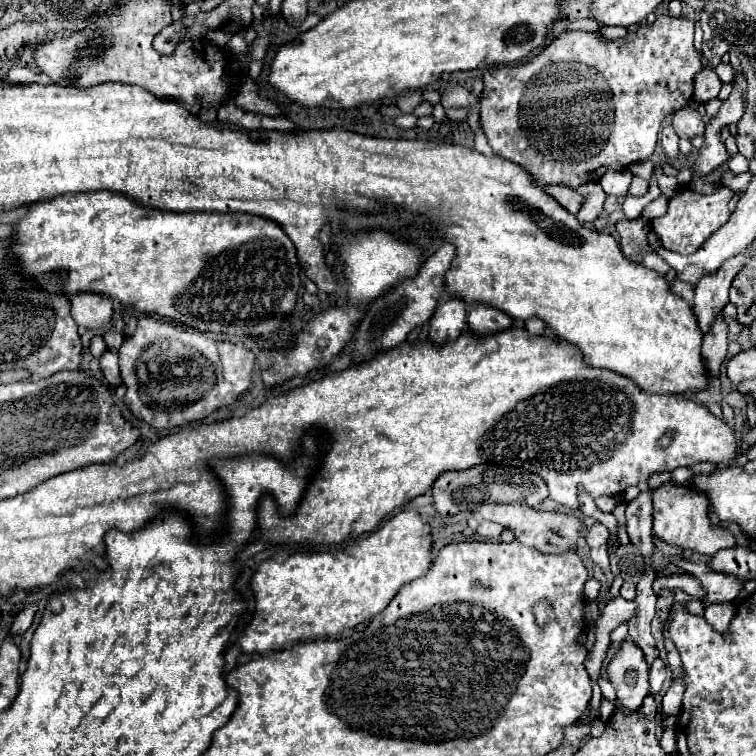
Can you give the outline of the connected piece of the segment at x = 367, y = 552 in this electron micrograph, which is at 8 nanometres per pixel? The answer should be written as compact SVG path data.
M404 510L404 512L396 514L396 516L392 516L388 522L384 522L384 524L382 524L376 532L372 532L372 534L364 536L364 538L362 538L362 542L350 544L346 550L298 552L298 554L290 556L286 562L264 562L264 564L258 568L258 572L254 574L254 578L252 578L252 590L254 590L254 594L256 594L256 614L254 614L252 622L246 626L244 634L238 638L240 648L242 648L244 652L248 652L248 654L252 654L252 652L258 652L258 654L264 654L264 652L276 652L276 650L290 648L290 646L294 646L294 644L298 644L298 642L312 640L312 638L338 638L338 636L342 634L342 630L344 630L344 628L354 628L354 626L356 626L356 624L360 624L360 622L372 620L376 614L380 614L380 612L388 606L388 602L396 596L396 592L398 592L404 584L408 584L408 582L412 582L412 580L422 578L422 576L426 576L426 574L428 574L428 570L430 570L430 566L432 566L432 558L430 558L432 546L434 546L434 542L432 542L430 524L428 524L428 522L424 522L424 520L420 518L420 514L418 514L418 512L414 512L414 510Z

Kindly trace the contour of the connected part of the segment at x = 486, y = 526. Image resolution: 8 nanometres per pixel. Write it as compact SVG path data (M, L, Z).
M482 520L478 530L476 530L476 534L486 538L486 540L496 540L500 536L500 532L502 532L502 526L494 524L494 522L488 522L488 520Z

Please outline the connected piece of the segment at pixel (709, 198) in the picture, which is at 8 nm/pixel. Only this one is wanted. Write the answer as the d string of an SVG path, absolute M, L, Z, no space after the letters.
M678 188L678 192L668 200L668 212L650 222L652 230L658 234L666 250L694 254L720 226L724 226L724 222L728 222L728 202L732 196L734 192L730 188L716 188L712 194L698 194L692 188Z

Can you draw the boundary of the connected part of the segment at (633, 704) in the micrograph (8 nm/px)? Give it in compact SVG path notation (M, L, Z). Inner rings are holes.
M632 640L622 644L622 650L614 656L614 662L608 664L608 680L616 688L618 704L630 712L636 712L642 706L642 700L650 694L648 684L648 664L644 654Z

